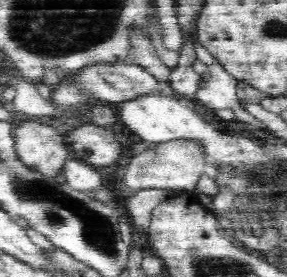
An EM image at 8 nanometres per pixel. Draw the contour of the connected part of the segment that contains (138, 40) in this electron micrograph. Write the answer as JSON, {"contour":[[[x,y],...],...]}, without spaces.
{"contour":[[[143,35],[132,37],[133,48],[129,53],[128,64],[136,64],[142,67],[144,71],[160,83],[161,86],[168,89],[171,82],[173,68],[167,67],[158,56],[158,51],[152,46],[152,42]]]}

